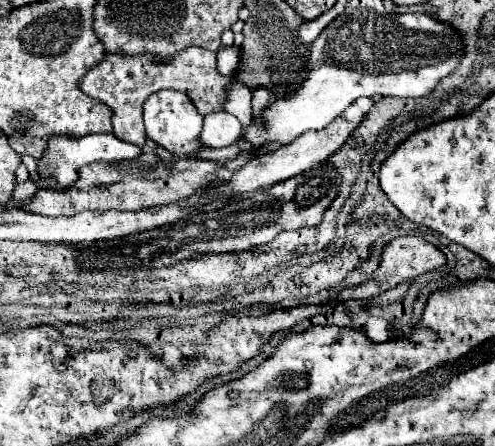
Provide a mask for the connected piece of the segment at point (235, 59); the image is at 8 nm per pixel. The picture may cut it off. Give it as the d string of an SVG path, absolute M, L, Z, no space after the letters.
M223 47L219 53L217 53L217 69L225 75L225 77L231 77L235 75L235 67L239 63L239 53L229 49L229 47Z

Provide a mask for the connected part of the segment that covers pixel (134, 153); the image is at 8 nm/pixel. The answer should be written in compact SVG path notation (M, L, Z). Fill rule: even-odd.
M91 133L91 135L83 135L79 139L73 139L73 137L67 137L67 135L55 135L49 141L49 151L43 153L45 159L41 163L37 163L37 173L43 179L55 177L59 181L59 185L71 185L71 183L75 183L77 169L81 165L89 165L89 163L95 163L95 161L109 161L109 155L113 155L111 163L127 161L127 159L139 157L141 147L119 141L113 133Z

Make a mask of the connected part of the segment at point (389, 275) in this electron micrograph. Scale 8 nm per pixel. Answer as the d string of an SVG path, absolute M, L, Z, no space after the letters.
M395 237L385 243L373 281L387 291L407 279L443 267L445 261L445 255L421 237Z

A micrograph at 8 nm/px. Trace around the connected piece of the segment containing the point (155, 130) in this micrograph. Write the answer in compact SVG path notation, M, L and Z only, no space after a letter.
M159 91L153 93L145 103L143 103L143 123L145 123L145 133L147 137L169 149L169 153L173 153L179 159L191 159L195 157L195 151L199 147L205 147L199 141L199 133L203 127L203 117L197 113L197 109L185 93L181 91Z

